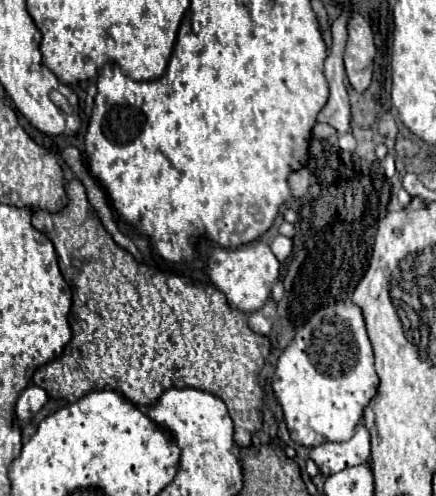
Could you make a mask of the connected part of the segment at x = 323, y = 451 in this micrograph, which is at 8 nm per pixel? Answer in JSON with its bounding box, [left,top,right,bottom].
[310,422,370,476]

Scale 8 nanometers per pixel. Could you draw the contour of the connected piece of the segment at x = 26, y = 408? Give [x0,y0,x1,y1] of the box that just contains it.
[16,384,48,424]

